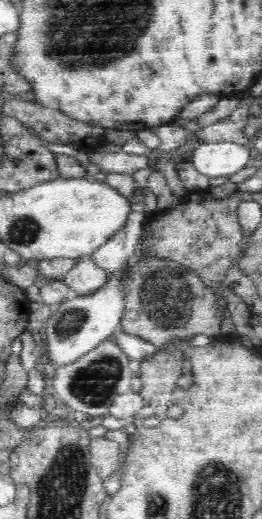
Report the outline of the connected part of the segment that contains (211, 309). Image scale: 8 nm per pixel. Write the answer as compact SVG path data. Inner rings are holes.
M143 256L132 268L127 284L125 310L119 329L125 334L144 338L161 347L169 341L183 340L194 334L206 334L214 340L220 335L224 318L217 294L211 292L195 272L177 262Z

